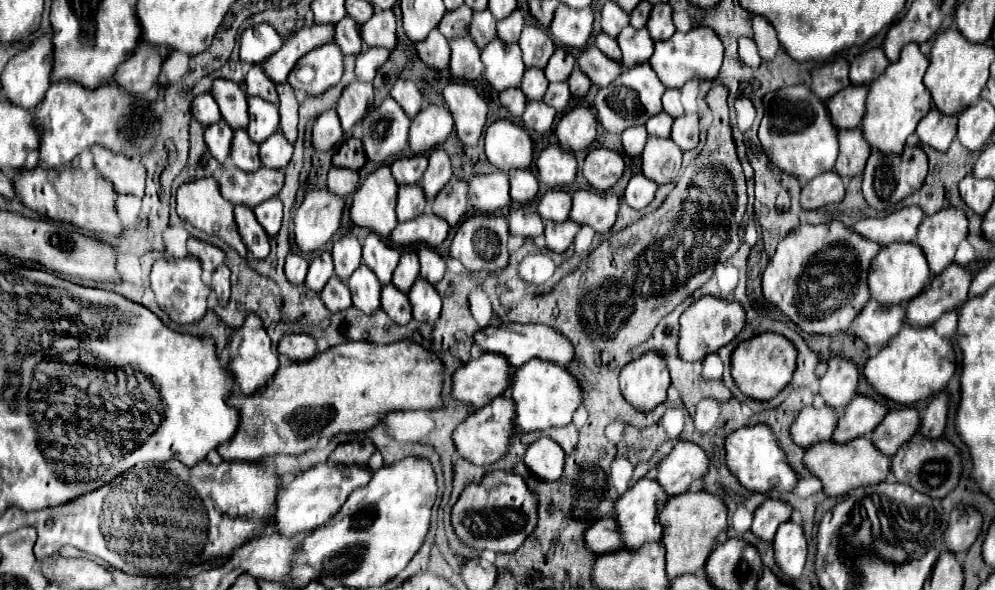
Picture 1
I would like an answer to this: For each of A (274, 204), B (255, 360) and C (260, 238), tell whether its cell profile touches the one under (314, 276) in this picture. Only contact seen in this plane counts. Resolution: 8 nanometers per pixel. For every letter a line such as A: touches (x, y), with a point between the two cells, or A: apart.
A: apart
B: apart
C: apart

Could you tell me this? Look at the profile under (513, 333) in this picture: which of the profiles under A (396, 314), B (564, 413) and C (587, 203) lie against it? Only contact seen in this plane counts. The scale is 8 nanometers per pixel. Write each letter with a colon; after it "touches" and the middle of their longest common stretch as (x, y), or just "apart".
A: apart
B: touches (544, 359)
C: apart

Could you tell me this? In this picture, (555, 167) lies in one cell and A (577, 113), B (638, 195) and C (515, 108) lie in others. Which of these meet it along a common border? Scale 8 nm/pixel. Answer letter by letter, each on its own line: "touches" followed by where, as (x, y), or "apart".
A: touches (564, 148)
B: apart
C: apart

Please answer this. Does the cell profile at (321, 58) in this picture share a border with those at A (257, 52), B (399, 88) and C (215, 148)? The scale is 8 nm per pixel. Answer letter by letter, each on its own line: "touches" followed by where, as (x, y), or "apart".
A: apart
B: apart
C: apart

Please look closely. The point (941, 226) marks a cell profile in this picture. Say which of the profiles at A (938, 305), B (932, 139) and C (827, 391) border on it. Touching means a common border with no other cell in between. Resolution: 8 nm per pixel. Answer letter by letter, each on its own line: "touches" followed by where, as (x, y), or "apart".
A: touches (943, 269)
B: apart
C: apart

